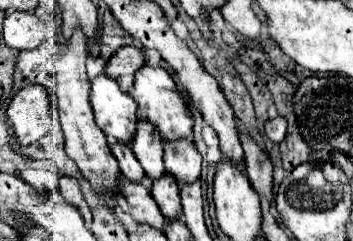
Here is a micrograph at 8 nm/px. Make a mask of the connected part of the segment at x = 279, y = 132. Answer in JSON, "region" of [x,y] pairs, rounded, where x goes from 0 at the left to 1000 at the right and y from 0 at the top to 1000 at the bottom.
{"region":[[[785,481],[785,490],[768,490],[751,506],[751,556],[762,564],[762,581],[773,589],[796,589],[813,556],[813,498],[802,481]]]}

